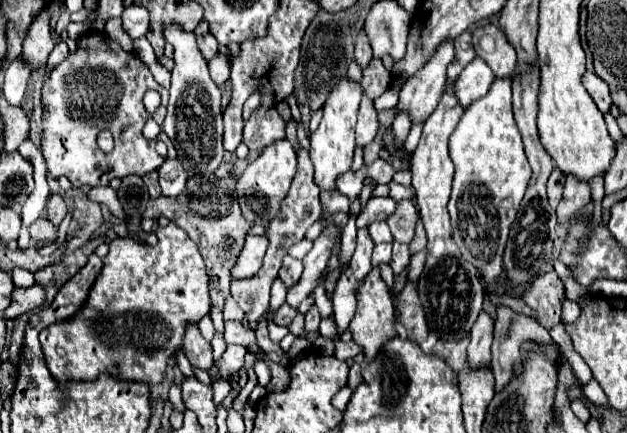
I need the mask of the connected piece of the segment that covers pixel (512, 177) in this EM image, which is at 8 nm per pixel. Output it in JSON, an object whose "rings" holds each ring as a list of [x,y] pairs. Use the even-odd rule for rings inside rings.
{"rings":[[[497,77],[485,97],[475,99],[463,113],[457,129],[449,137],[449,154],[455,163],[453,191],[447,205],[453,239],[461,255],[483,271],[493,285],[503,271],[503,249],[509,225],[525,195],[531,167],[525,157],[521,133],[513,119],[511,77]]]}

